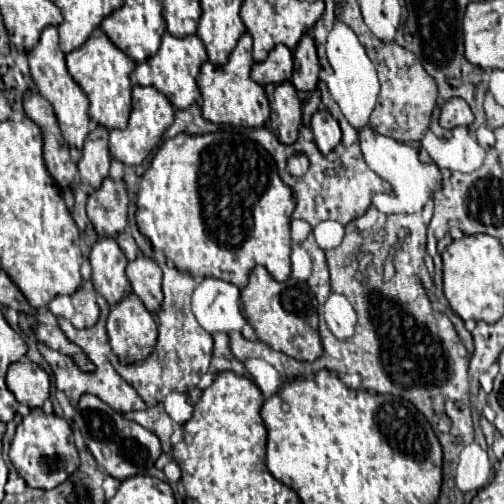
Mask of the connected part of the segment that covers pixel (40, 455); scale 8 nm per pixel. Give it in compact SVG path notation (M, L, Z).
M30 409L30 413L16 427L12 445L10 445L10 461L16 467L18 475L30 485L38 489L54 489L64 483L80 465L78 449L74 445L72 429L66 419L50 413L46 415L42 409Z

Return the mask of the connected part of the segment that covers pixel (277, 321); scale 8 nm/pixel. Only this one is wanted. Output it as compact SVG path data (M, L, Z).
M256 267L250 273L248 285L240 293L246 321L254 327L258 339L296 361L316 361L324 349L318 335L318 313L316 299L310 291L308 283L296 281L290 277L288 281L276 281L264 267Z

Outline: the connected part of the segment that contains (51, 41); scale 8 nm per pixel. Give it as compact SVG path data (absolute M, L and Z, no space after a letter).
M46 27L42 31L40 43L28 53L28 61L30 61L30 73L32 73L32 79L36 83L38 93L54 107L54 113L56 113L56 119L58 119L58 127L62 131L62 137L64 137L66 145L82 149L84 139L90 133L88 97L84 95L84 91L78 87L78 83L70 77L70 73L66 69L64 53L58 47L58 29L56 27Z

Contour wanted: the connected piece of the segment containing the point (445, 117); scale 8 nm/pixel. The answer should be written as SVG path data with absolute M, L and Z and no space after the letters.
M450 99L444 103L440 113L440 125L444 129L454 129L460 125L470 125L474 121L474 115L464 99Z

